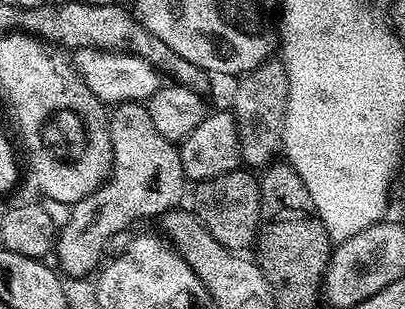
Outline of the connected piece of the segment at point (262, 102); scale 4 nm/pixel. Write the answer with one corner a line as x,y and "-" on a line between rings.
268,59
252,73
242,74
234,85
235,94
231,97
230,108
237,123
239,156
248,170
262,171
280,156
283,147
283,117
287,113
289,95
287,72
282,60

